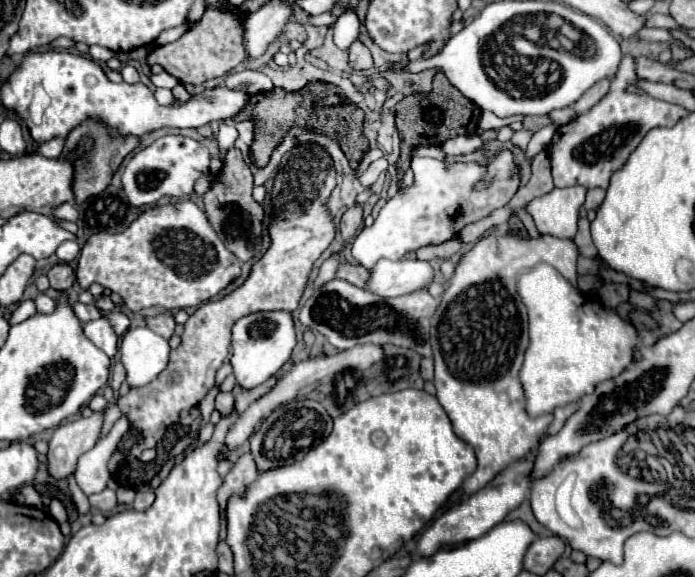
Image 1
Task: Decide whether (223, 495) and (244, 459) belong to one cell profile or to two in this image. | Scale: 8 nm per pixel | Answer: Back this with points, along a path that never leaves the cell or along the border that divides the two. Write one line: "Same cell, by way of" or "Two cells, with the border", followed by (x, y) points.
Same cell, by way of (240, 479)

